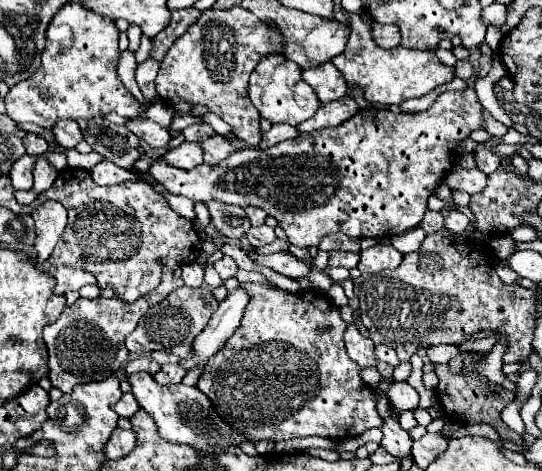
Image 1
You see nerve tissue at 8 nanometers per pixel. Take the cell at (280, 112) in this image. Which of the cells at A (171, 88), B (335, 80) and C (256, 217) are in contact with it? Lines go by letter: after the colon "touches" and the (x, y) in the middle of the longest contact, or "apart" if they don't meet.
A: touches (248, 82)
B: touches (310, 87)
C: apart

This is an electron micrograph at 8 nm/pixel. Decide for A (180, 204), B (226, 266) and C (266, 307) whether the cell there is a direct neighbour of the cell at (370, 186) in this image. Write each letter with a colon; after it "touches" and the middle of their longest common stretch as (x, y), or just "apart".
A: touches (181, 195)
B: apart
C: apart

